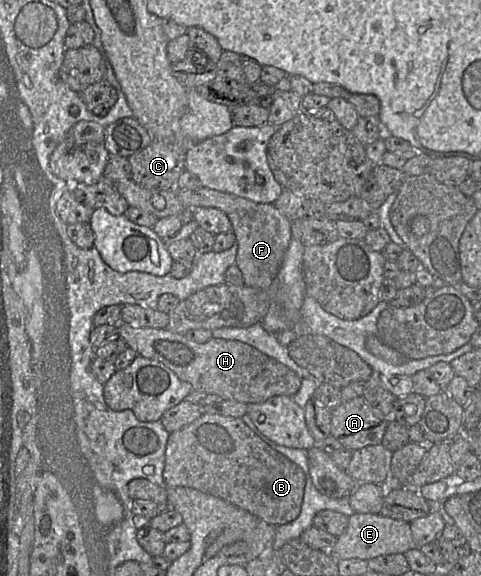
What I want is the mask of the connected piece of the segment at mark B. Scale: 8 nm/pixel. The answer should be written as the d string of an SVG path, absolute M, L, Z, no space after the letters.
M208 413L169 434L163 480L165 487L199 490L274 526L299 515L306 485L303 470L260 439L241 418Z

